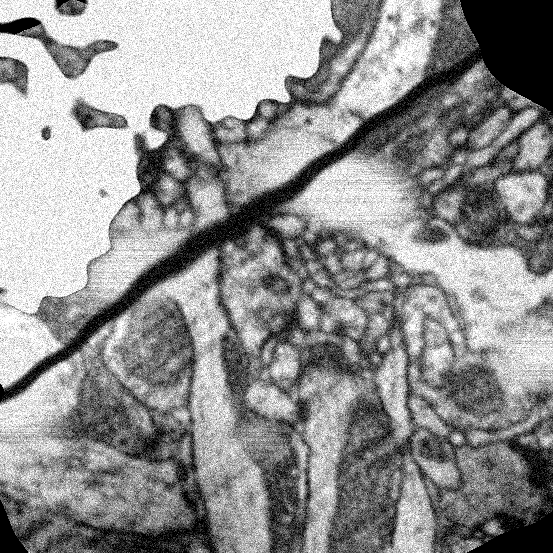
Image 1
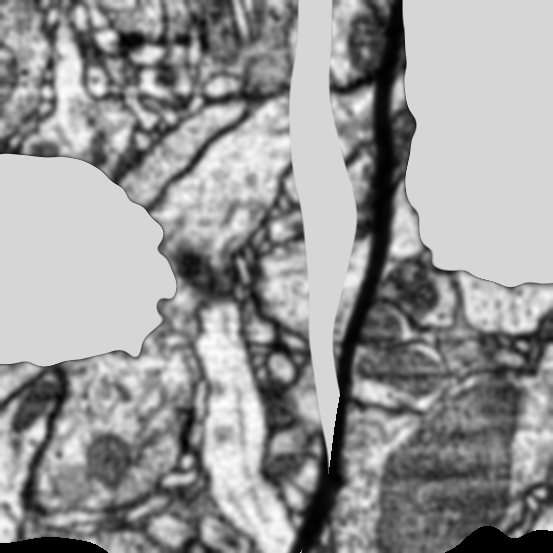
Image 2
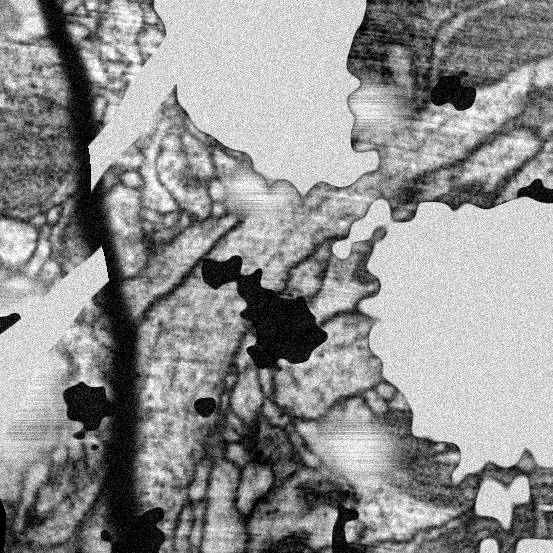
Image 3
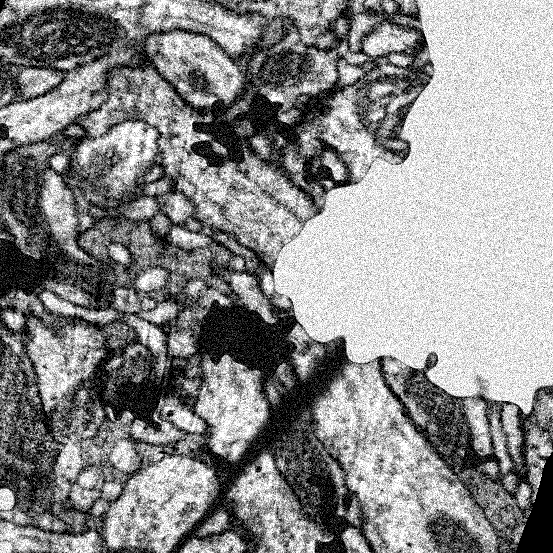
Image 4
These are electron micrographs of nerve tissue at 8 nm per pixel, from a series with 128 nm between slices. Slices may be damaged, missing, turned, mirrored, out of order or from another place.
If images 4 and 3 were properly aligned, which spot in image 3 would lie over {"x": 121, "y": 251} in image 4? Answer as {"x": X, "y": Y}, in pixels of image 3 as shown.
{"x": 270, "y": 480}

